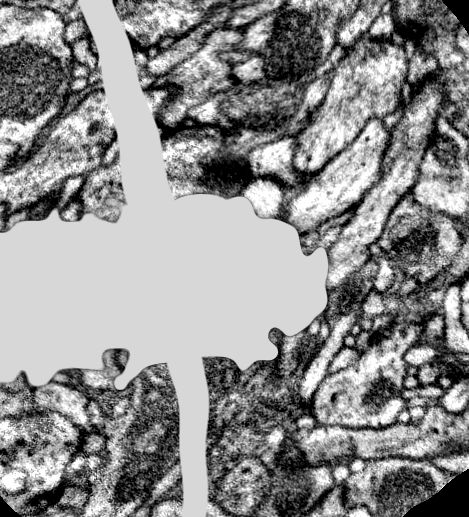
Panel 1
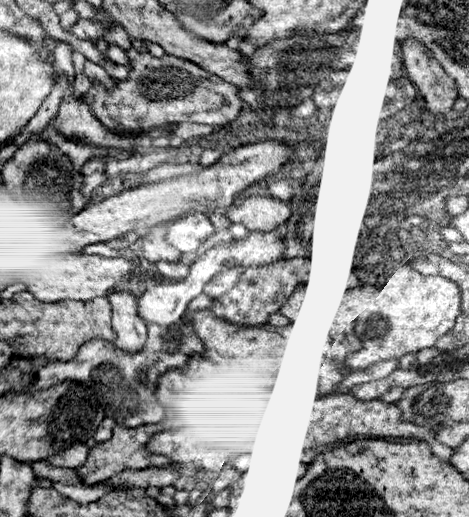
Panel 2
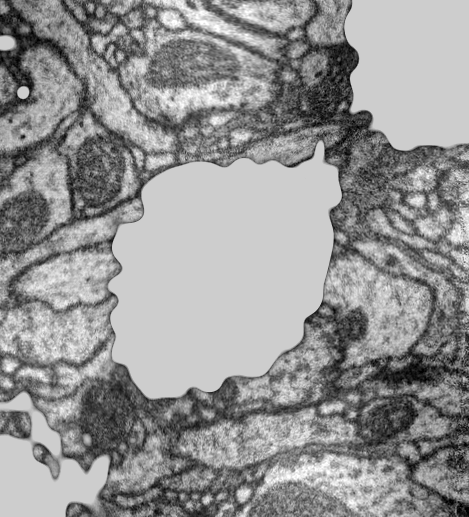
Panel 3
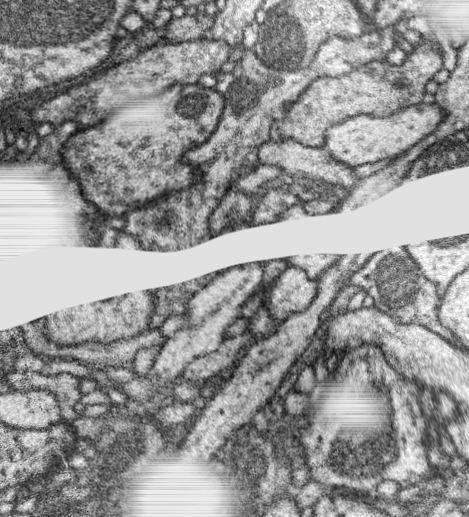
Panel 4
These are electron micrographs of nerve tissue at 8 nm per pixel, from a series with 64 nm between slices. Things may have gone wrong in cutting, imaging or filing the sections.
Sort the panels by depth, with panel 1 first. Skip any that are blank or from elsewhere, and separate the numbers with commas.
1, 2, 3, 4

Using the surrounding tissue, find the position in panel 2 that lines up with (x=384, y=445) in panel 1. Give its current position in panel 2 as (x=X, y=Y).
(x=196, y=43)

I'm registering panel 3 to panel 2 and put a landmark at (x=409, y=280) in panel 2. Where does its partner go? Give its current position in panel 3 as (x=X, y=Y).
(x=378, y=284)

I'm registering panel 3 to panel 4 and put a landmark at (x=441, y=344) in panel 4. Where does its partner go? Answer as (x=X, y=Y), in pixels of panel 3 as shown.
(x=82, y=80)

